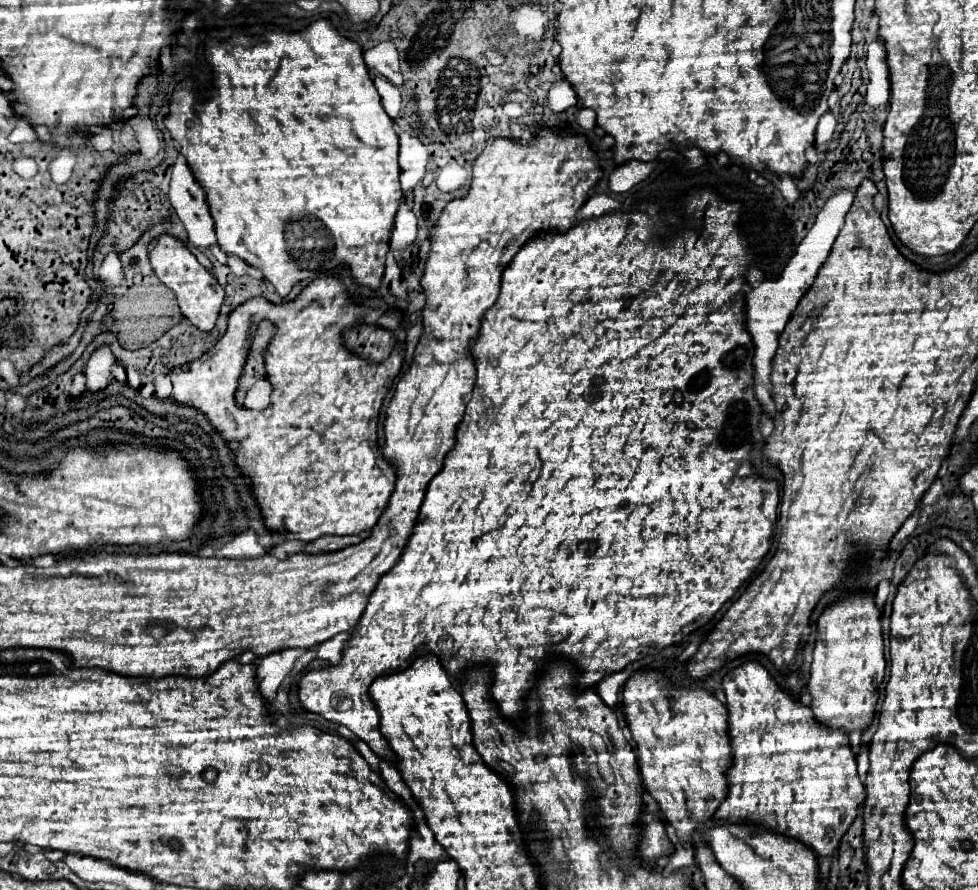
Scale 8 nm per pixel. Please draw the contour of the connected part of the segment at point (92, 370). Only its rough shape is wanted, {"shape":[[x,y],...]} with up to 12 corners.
{"shape":[[109,347],[91,355],[85,377],[89,393],[111,383],[113,357]]}

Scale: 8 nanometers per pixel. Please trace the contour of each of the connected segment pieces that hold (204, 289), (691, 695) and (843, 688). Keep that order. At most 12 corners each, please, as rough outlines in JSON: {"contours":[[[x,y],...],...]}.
{"contours":[[[175,237],[153,241],[149,259],[173,289],[181,315],[215,327],[225,291]],[[635,671],[639,771],[683,847],[727,797],[727,709]],[[871,593],[817,621],[815,721],[867,729],[885,677]]]}

